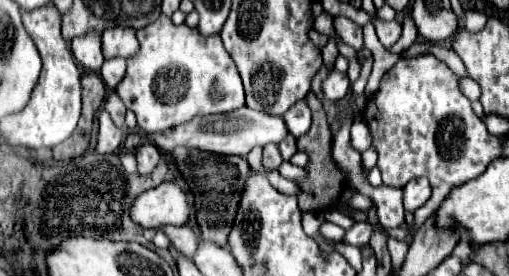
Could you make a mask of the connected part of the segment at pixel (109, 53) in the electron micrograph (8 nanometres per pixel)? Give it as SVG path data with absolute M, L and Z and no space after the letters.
M109 28L101 34L103 42L103 56L109 58L129 58L139 50L139 42L135 38L133 28Z

